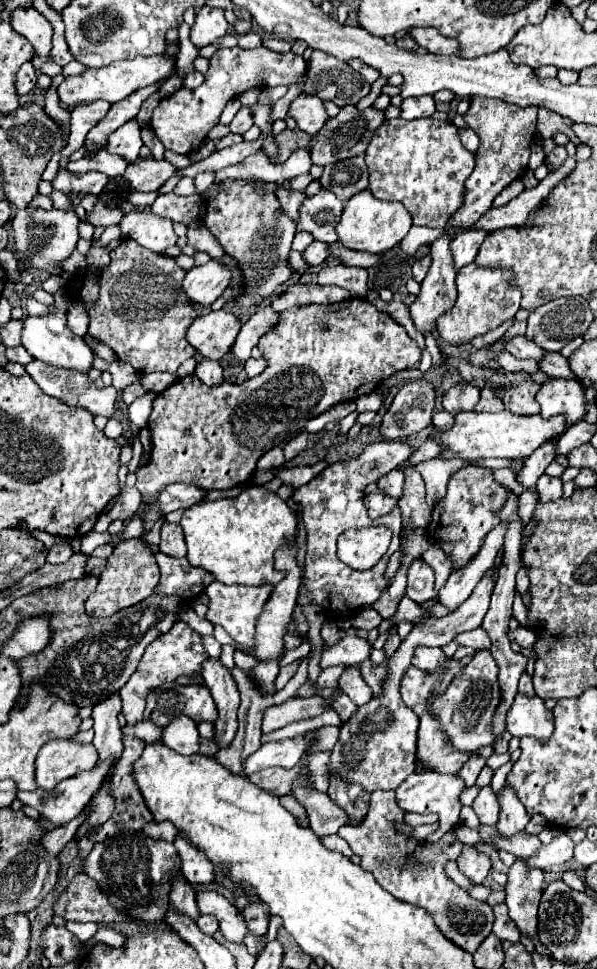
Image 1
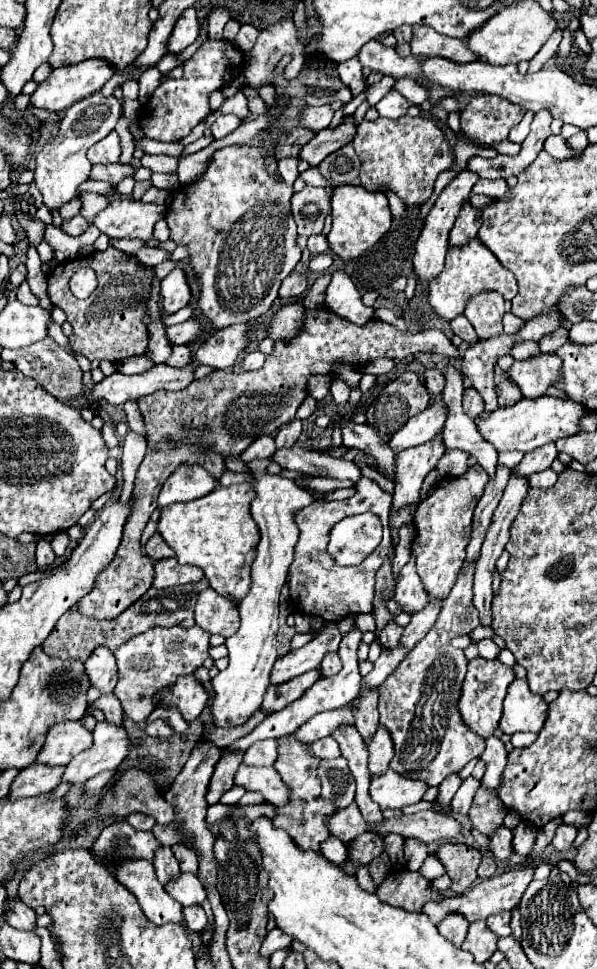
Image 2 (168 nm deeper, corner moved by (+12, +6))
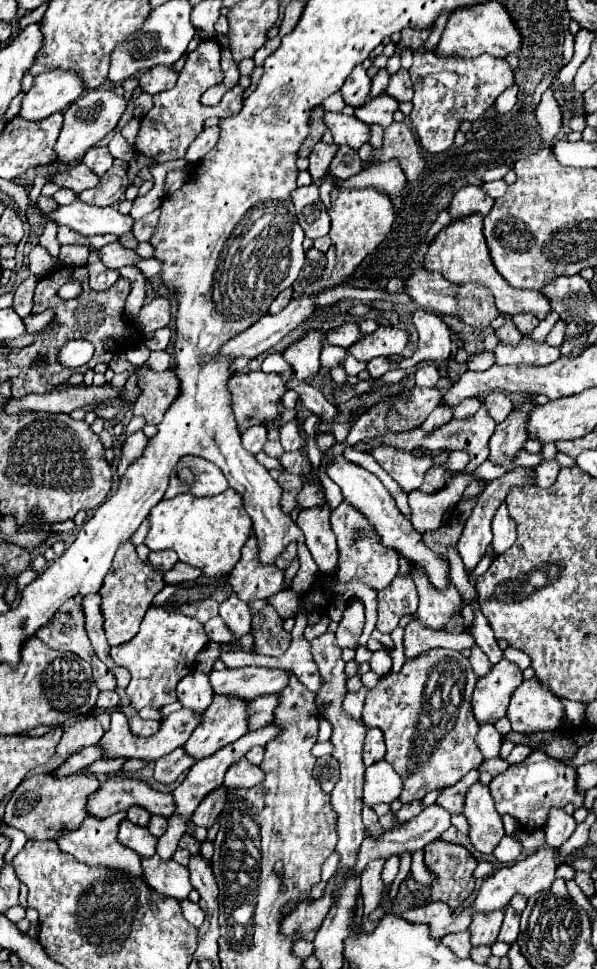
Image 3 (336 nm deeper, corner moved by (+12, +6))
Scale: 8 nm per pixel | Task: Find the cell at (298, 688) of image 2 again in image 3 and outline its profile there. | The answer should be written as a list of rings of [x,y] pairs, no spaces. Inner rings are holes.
[[[277,694],[261,696],[249,706],[249,730],[259,730],[273,720],[273,710],[277,706]]]

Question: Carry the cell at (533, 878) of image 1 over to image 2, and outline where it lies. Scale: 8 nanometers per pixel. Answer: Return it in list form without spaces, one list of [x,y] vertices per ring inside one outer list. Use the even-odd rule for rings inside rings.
[[[499,828],[499,830],[489,838],[493,856],[499,858],[499,860],[507,860],[511,854],[515,854],[511,840],[513,840],[511,830],[509,830],[509,828]]]

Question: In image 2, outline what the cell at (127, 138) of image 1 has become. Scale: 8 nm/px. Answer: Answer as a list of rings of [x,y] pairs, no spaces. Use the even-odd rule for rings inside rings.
[[[113,130],[113,134],[107,134],[101,142],[97,142],[95,146],[89,148],[87,156],[93,164],[119,162],[119,156],[121,156],[121,138],[119,138],[119,134],[115,130]]]

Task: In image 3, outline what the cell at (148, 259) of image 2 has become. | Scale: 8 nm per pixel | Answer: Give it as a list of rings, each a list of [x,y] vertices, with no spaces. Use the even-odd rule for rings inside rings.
[[[119,242],[107,244],[99,250],[99,258],[105,264],[105,268],[123,268],[123,266],[131,266],[137,260],[141,260],[135,250],[127,250],[123,248]]]

